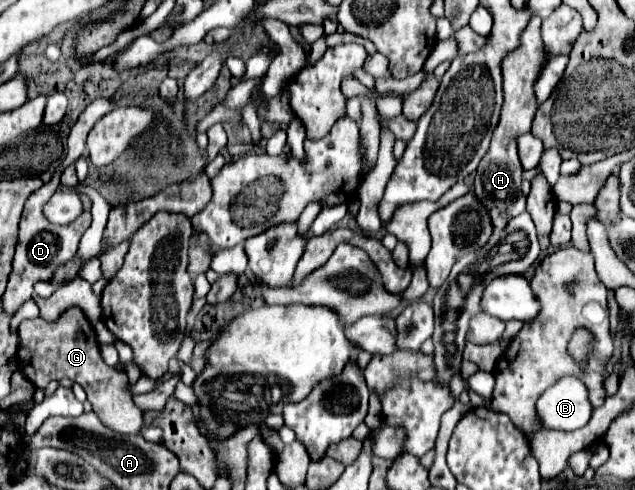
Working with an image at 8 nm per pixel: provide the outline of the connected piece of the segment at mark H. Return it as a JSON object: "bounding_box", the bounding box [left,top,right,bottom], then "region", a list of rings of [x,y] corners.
{"bounding_box":[473,16,549,226],"region":[[[533,16],[529,20],[529,24],[525,26],[525,30],[521,32],[519,46],[515,50],[507,52],[501,62],[503,94],[505,94],[501,120],[493,132],[491,148],[477,168],[477,176],[475,176],[475,184],[473,184],[475,196],[489,210],[493,224],[499,224],[499,226],[503,226],[505,222],[509,222],[511,218],[519,216],[525,210],[525,196],[521,194],[523,168],[521,168],[521,162],[517,156],[517,138],[531,130],[531,122],[533,122],[533,116],[537,110],[535,96],[533,96],[533,82],[537,80],[537,74],[541,72],[545,58],[549,58],[549,56],[543,52],[543,46],[541,46],[539,16]]]}

